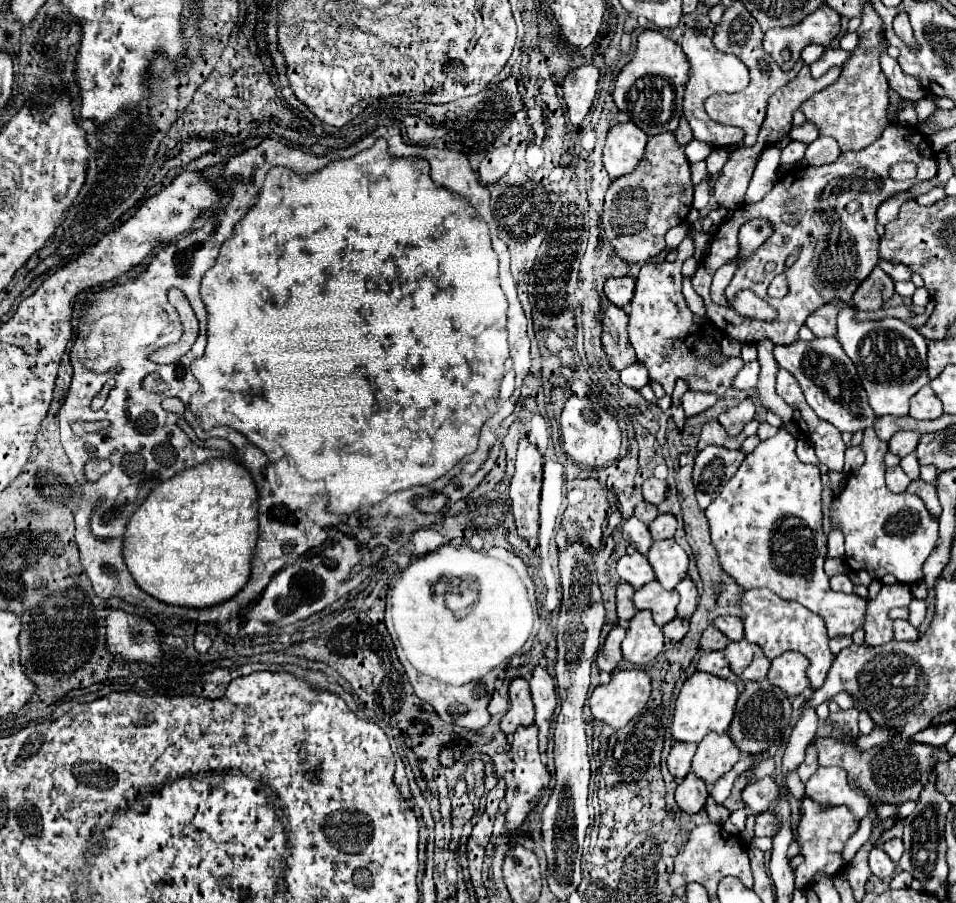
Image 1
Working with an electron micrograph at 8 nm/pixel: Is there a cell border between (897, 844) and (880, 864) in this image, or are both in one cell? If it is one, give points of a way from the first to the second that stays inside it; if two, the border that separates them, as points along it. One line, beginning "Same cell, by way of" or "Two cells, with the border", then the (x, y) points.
Two cells, with the border (881, 847), (882, 850), (885, 853), (887, 853), (887, 855), (891, 858), (891, 861), (894, 861)

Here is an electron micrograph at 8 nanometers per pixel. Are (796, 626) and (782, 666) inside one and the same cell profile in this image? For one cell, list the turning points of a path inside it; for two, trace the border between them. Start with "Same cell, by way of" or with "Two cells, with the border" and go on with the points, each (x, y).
Two cells, with the border (771, 660), (776, 659), (777, 657), (779, 657), (779, 655), (782, 655), (787, 651), (802, 653), (808, 659), (808, 687)

